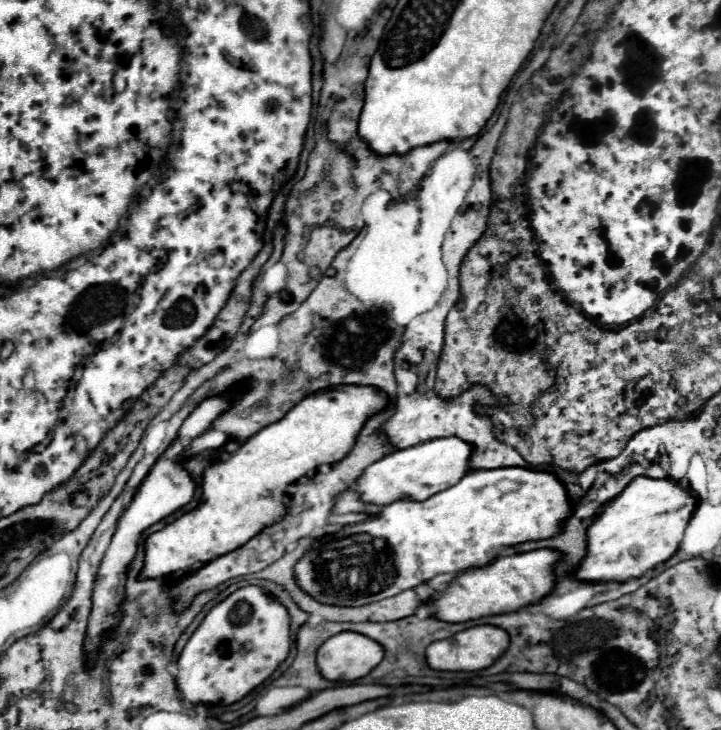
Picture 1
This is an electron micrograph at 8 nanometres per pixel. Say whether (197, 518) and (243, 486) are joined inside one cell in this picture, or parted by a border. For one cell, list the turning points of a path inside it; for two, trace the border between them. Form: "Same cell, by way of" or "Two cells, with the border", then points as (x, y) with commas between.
Same cell, by way of (232, 500)

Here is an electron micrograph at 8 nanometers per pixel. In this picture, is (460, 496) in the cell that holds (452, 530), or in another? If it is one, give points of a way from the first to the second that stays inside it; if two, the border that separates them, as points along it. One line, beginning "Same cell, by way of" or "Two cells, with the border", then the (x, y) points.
Same cell, by way of (460, 513)

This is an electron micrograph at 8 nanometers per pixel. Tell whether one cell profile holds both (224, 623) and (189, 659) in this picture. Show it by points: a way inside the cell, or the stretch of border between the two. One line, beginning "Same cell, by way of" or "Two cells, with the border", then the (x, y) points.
Same cell, by way of (189, 650)

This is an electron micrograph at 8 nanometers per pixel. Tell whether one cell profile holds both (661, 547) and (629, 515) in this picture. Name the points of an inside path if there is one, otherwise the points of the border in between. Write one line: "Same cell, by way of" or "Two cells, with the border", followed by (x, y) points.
Same cell, by way of (658, 530)

